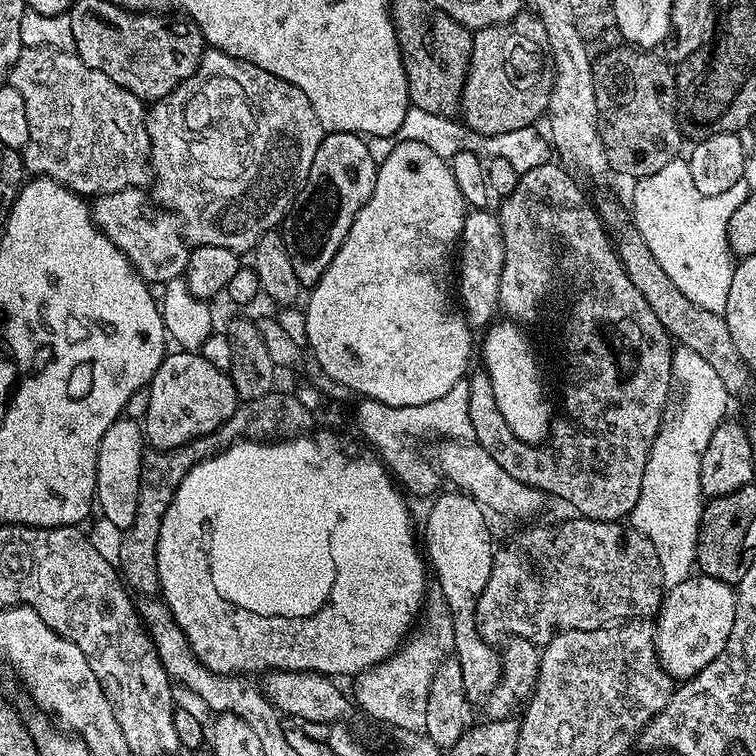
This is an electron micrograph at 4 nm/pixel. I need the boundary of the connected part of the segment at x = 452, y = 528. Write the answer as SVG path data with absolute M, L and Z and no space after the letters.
M443 491L431 501L422 542L423 545L424 542L426 544L424 552L429 567L437 575L434 576L435 581L440 585L452 614L455 644L453 653L462 669L466 696L469 703L476 704L493 695L503 675L501 653L497 649L495 651L492 648L494 646L482 637L476 618L477 603L489 581L496 548L492 544L485 509L468 493L451 491Z

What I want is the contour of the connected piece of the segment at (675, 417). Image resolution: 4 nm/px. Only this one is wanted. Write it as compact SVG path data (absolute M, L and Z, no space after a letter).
M680 346L673 351L672 378L675 387L678 389L678 396L680 392L680 405L678 405L676 409L674 409L675 407L671 409L670 415L660 425L660 433L654 438L652 449L650 450L650 458L646 462L646 474L642 474L642 494L638 494L638 502L634 506L630 517L631 527L637 528L639 532L646 534L646 538L650 538L650 542L654 542L654 551L658 554L658 566L662 566L662 578L664 579L665 589L673 588L682 582L686 582L688 577L693 575L694 569L697 567L696 551L698 550L698 530L700 529L700 519L704 513L704 505L706 503L706 497L704 493L700 491L702 454L706 454L706 446L710 446L710 438L714 434L714 430L718 430L718 426L723 424L729 415L728 400L730 400L730 393L726 390L726 386L722 386L722 382L718 378L718 373L712 369L710 362L706 362L706 358L701 358L698 354L694 354L694 350L690 350L689 348Z

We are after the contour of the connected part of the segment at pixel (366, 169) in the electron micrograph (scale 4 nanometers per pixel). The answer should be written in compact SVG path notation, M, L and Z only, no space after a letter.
M329 132L318 146L318 154L314 154L310 174L304 180L300 193L294 198L288 215L282 221L286 250L290 250L290 263L293 264L294 274L298 274L298 282L302 286L311 286L319 282L326 266L330 266L334 254L338 254L358 210L362 210L362 206L374 190L377 167L370 156L367 139L355 132Z

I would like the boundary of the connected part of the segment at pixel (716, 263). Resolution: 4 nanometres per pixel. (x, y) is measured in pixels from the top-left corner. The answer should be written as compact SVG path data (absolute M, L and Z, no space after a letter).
M677 158L666 162L662 170L658 170L649 176L641 176L635 181L636 189L632 192L632 216L631 223L646 238L646 246L650 246L650 254L658 261L658 266L666 270L670 282L694 302L702 310L710 310L723 314L726 310L726 298L730 295L730 278L734 267L734 257L732 247L728 244L728 227L730 218L738 206L747 198L750 185L747 179L734 182L730 190L722 194L707 196L694 186L694 178L690 178L690 166L687 159Z

